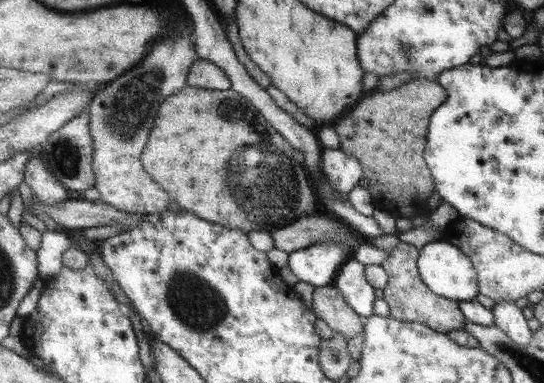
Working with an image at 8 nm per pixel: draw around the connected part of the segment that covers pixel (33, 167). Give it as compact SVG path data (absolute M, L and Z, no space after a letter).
M39 155L27 159L23 180L30 187L34 197L43 204L56 205L69 199L68 189L56 179Z

